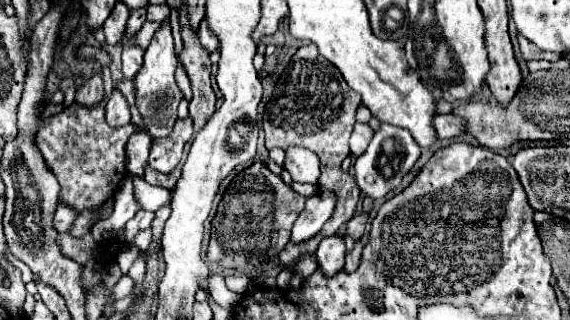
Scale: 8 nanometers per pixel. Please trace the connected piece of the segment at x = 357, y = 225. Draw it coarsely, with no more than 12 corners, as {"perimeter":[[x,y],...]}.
{"perimeter":[[358,213],[346,223],[344,235],[354,241],[364,235],[368,215]]}

